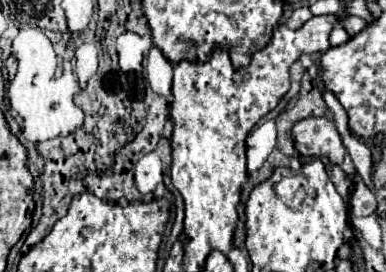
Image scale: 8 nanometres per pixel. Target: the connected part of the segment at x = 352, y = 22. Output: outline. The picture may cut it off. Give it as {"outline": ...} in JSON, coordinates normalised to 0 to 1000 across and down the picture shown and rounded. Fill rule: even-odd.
{"outline":[[[899,59],[899,66],[883,66],[883,81],[878,81],[878,88],[899,110],[899,125],[904,125],[904,132],[930,125],[930,118],[951,96],[951,81],[946,81],[946,74],[935,74],[935,66],[925,66],[925,59]]]}

